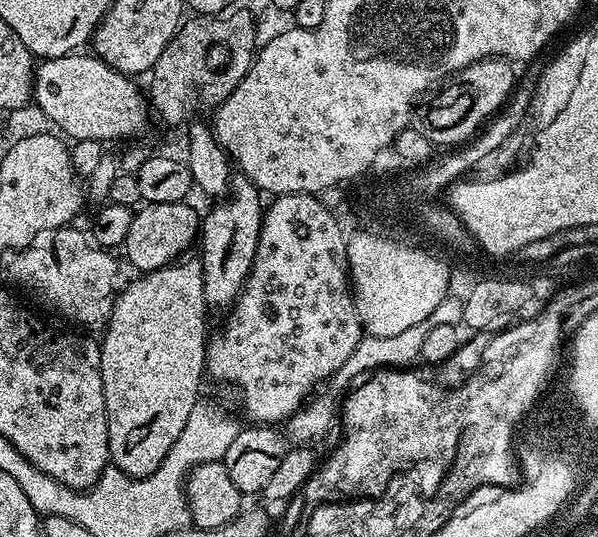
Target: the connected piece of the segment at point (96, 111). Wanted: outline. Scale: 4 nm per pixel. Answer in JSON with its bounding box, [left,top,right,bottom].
[33,54,147,141]

